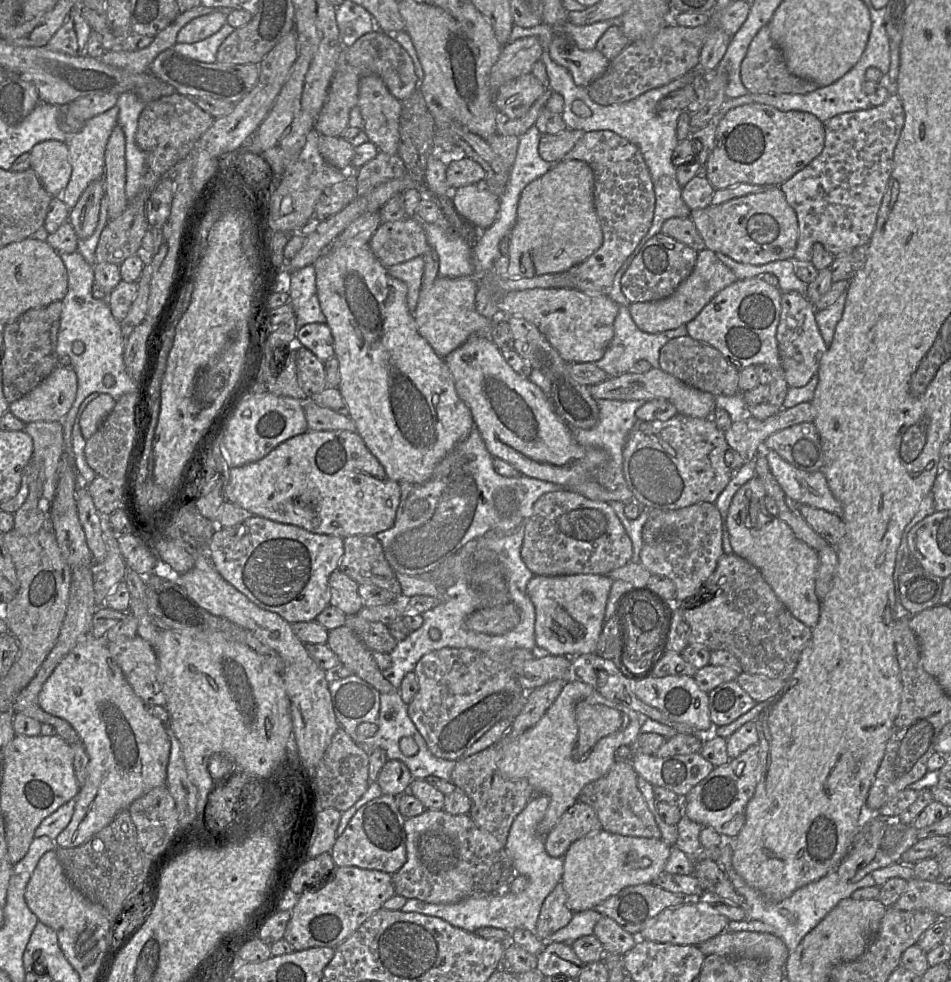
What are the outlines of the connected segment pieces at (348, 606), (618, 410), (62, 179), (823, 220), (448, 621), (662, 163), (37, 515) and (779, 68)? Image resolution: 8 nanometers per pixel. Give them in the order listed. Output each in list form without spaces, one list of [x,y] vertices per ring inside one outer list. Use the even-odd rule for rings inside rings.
[[[335,570],[329,577],[330,606],[345,616],[357,615],[364,607],[358,586],[350,577]]]
[[[598,399],[599,422],[591,429],[571,428],[575,440],[583,446],[605,450],[615,473],[615,488],[624,482],[622,451],[628,434],[637,421],[636,410],[643,400]]]
[[[57,140],[36,144],[31,150],[31,169],[46,192],[56,198],[65,190],[71,178],[72,166],[67,144]]]
[[[892,94],[882,105],[842,113],[823,123],[825,141],[822,152],[804,169],[779,186],[798,220],[798,240],[793,257],[795,263],[810,262],[815,243],[820,243],[834,257],[868,244],[891,175],[893,153],[904,120],[902,103],[896,94]]]
[[[474,427],[468,437],[439,462],[429,480],[421,484],[399,483],[400,503],[394,525],[375,535],[382,545],[385,559],[400,583],[402,595],[407,598],[424,595],[438,600],[437,606],[421,614],[423,622],[420,628],[411,631],[404,640],[397,642],[389,654],[391,666],[381,672],[396,689],[399,689],[405,675],[413,672],[417,662],[432,651],[443,648],[470,648],[481,651],[516,648],[533,650],[535,647],[535,607],[527,594],[527,584],[534,574],[521,558],[521,546],[525,526],[532,515],[535,502],[548,492],[564,489],[558,484],[523,474],[516,477],[502,476],[495,471],[493,458],[480,432]],[[478,563],[496,563],[502,568],[508,585],[509,601],[516,606],[520,614],[519,623],[503,634],[490,635],[466,628],[467,618],[484,607],[484,594],[471,584],[469,577],[472,567]]]
[[[541,23],[531,28],[524,28],[514,25],[511,31],[510,41],[519,38],[535,36],[539,39],[542,47],[541,60],[546,66],[549,77],[549,87],[553,92],[561,94],[564,98],[564,108],[561,113],[562,118],[569,129],[588,131],[610,130],[635,144],[641,151],[644,161],[649,169],[655,192],[655,210],[651,227],[647,234],[641,239],[635,250],[623,262],[615,274],[613,285],[609,293],[609,297],[620,306],[629,309],[631,303],[625,297],[621,288],[621,279],[629,265],[639,253],[645,243],[653,236],[661,233],[663,223],[671,218],[687,218],[691,215],[691,210],[682,199],[682,187],[676,179],[676,167],[672,163],[672,154],[679,143],[676,128],[682,110],[659,111],[657,109],[658,102],[667,96],[669,93],[683,89],[692,81],[693,73],[689,72],[674,81],[651,89],[637,98],[611,105],[600,105],[593,101],[589,96],[587,87],[577,86],[569,70],[562,65],[556,63],[550,56],[550,43],[553,37],[552,28]],[[575,100],[582,100],[591,110],[591,115],[588,117],[578,116],[572,110],[572,104]]]
[[[60,421],[27,423],[24,431],[33,440],[33,455],[25,467],[28,495],[22,506],[14,513],[14,530],[22,535],[30,535],[50,523],[51,506],[58,485],[59,463],[64,453],[64,439]]]
[[[769,26],[762,27],[751,41],[741,63],[740,78],[750,94],[805,94],[819,86],[793,75],[787,68],[783,55],[770,36]]]

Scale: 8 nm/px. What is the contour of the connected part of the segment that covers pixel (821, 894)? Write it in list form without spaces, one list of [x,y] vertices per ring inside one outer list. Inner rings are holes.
[[[725,838],[721,845],[720,856],[718,858],[719,866],[730,879],[736,891],[743,897],[742,907],[746,912],[746,918],[759,920],[773,926],[776,929],[774,935],[785,943],[790,952],[797,948],[805,935],[815,928],[841,900],[851,897],[852,893],[856,890],[874,885],[882,886],[891,878],[903,878],[907,881],[914,878],[913,866],[902,864],[901,862],[874,870],[871,874],[866,875],[855,883],[842,881],[837,873],[832,871],[823,878],[799,888],[790,897],[780,902],[774,902],[749,886],[734,870],[732,865],[733,839]]]

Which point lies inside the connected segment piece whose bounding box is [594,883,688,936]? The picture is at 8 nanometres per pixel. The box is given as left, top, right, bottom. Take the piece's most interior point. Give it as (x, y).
(634, 907)

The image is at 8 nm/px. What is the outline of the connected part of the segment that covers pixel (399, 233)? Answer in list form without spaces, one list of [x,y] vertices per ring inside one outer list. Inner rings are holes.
[[[409,217],[381,223],[369,241],[374,256],[386,268],[423,256],[429,244],[421,221]]]

